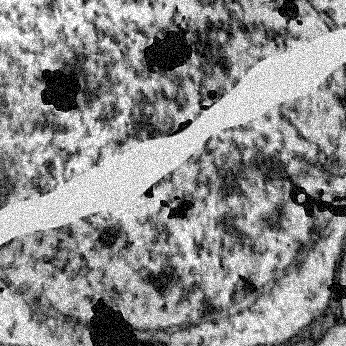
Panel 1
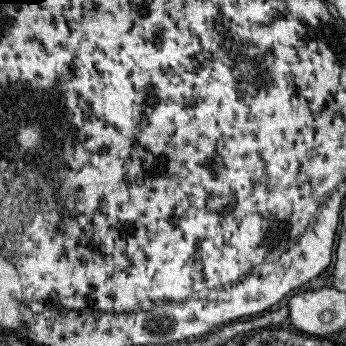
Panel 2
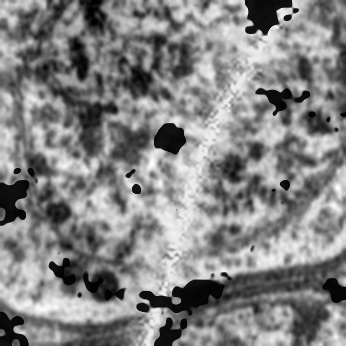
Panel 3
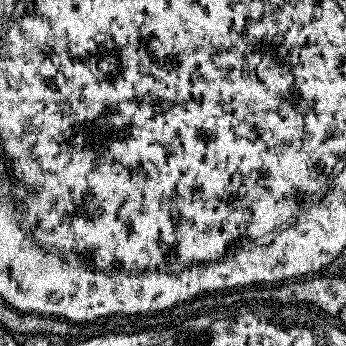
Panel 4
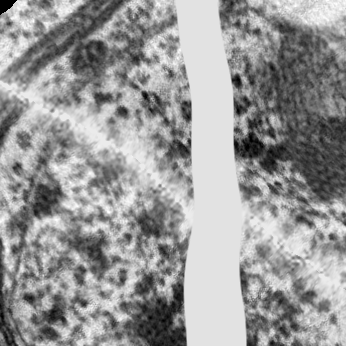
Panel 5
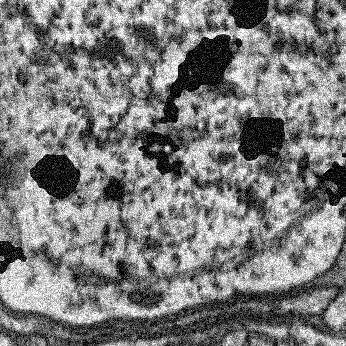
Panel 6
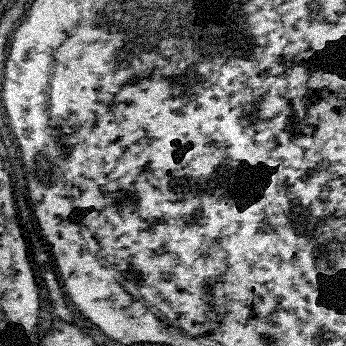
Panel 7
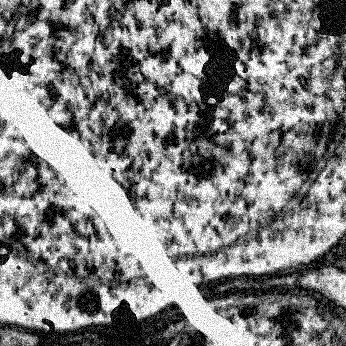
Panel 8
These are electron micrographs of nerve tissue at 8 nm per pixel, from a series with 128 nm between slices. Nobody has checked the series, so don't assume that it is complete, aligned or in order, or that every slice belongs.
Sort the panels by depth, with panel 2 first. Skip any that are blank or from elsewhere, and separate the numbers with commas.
2, 5, 7, 1, 6, 4, 8, 3

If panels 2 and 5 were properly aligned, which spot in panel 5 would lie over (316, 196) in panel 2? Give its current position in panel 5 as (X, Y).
(30, 252)

